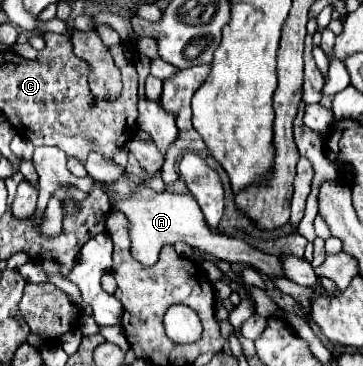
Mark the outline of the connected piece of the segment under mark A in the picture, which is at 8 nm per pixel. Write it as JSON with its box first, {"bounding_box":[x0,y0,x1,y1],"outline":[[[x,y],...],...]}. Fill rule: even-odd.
{"bounding_box":[107,175,283,275],"outline":[[[129,175],[129,181],[117,181],[107,183],[109,189],[115,191],[115,207],[125,213],[131,221],[131,253],[137,261],[145,265],[153,265],[157,261],[157,255],[165,243],[173,245],[177,241],[185,241],[191,247],[197,247],[199,251],[219,257],[229,263],[247,263],[261,271],[263,275],[283,275],[281,261],[275,255],[263,253],[259,249],[253,249],[249,243],[241,239],[231,239],[225,235],[215,235],[205,225],[205,217],[193,199],[191,193],[187,195],[173,195],[173,193],[155,193],[149,187],[143,187],[145,177]]]}

